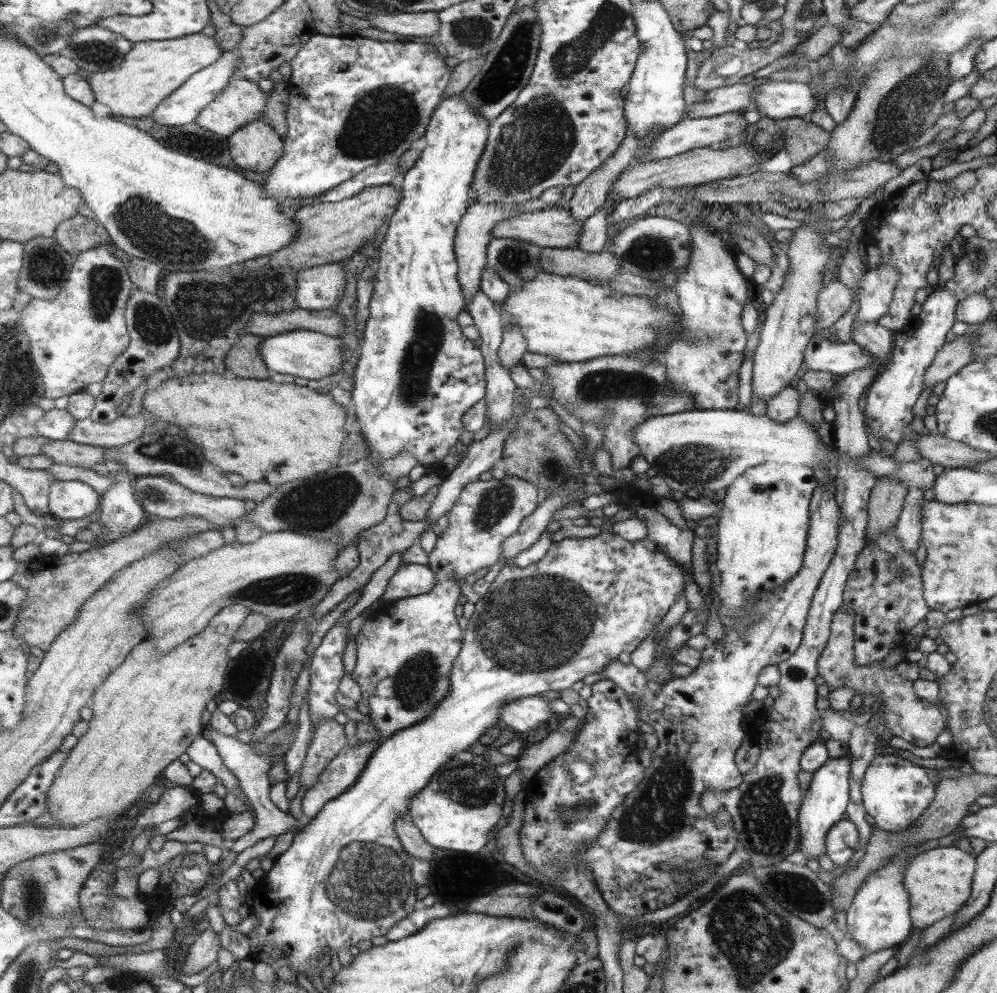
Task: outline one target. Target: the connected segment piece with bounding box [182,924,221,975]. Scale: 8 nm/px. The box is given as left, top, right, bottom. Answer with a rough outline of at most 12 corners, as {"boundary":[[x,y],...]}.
{"boundary":[[205,924],[188,947],[182,973],[192,975],[217,960],[220,937]]}

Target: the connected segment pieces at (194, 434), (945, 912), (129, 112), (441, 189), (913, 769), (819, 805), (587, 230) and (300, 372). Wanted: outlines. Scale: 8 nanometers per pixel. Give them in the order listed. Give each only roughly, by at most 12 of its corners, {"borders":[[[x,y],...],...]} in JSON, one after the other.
{"borders":[[[190,374],[143,410],[272,487],[340,463],[348,412],[307,386]],[[958,845],[904,872],[914,930],[960,911],[977,858]],[[202,33],[134,43],[89,73],[112,114],[150,116],[224,52]],[[442,99],[399,180],[350,406],[444,477],[488,394],[457,228],[490,121]],[[876,755],[862,785],[866,813],[904,832],[937,796],[930,768]],[[850,758],[813,772],[800,809],[798,852],[826,853],[849,806]],[[605,203],[581,226],[575,249],[600,253],[608,248],[608,214]],[[302,329],[259,345],[271,373],[329,380],[344,361],[336,337]]]}

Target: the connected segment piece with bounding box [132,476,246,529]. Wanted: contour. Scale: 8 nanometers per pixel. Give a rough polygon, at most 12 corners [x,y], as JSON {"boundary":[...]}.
{"boundary":[[160,476],[132,484],[148,518],[186,515],[220,529],[246,513],[242,499],[192,492]]}

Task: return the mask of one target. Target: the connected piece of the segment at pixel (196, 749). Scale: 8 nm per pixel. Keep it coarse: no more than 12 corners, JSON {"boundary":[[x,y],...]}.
{"boundary":[[206,736],[194,740],[190,761],[209,770],[226,790],[244,793]]}

